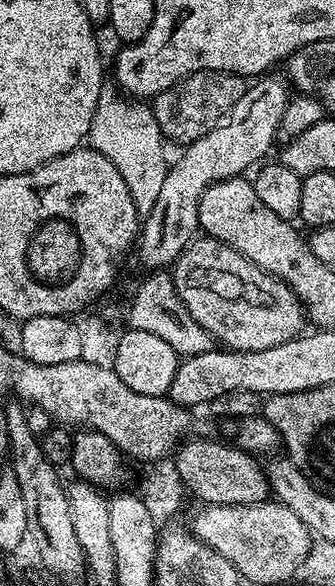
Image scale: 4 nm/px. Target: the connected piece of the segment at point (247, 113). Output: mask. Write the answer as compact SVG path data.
M264 76L251 83L224 120L202 138L187 145L181 151L183 152L182 156L177 161L173 161L166 174L166 182L162 182L162 190L158 193L158 202L154 202L154 210L150 210L143 219L142 231L138 237L138 252L140 248L140 260L145 264L145 269L164 270L175 265L176 259L187 250L193 240L197 239L198 233L201 231L198 206L202 194L210 185L229 180L230 177L243 175L246 169L250 167L250 170L267 157L265 155L273 142L276 142L278 128L290 99L287 83L282 78L281 81L274 77Z

